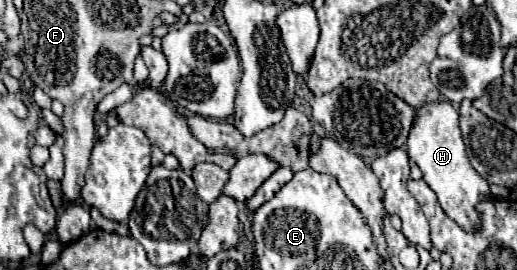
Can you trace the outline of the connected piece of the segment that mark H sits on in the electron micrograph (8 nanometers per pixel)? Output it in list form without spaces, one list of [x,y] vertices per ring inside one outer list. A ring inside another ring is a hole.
[[[449,101],[423,103],[415,111],[415,121],[405,143],[409,159],[417,163],[423,173],[423,181],[435,191],[443,211],[459,223],[463,229],[473,231],[479,223],[479,213],[475,213],[475,203],[489,197],[489,183],[477,175],[477,171],[467,161],[465,145],[459,131],[459,113]]]

